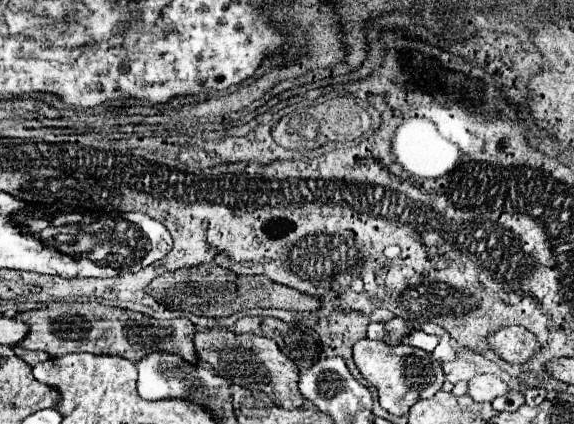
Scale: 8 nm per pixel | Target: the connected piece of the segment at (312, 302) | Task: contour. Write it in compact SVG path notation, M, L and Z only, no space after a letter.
M202 263L196 267L182 267L176 271L166 271L164 275L148 283L148 295L152 295L160 305L164 305L170 311L190 311L194 315L204 315L204 317L230 317L234 313L242 313L254 307L314 311L320 305L318 299L304 295L300 291L294 291L286 285L278 285L262 275L258 277L236 275L230 269L218 267L216 263Z

